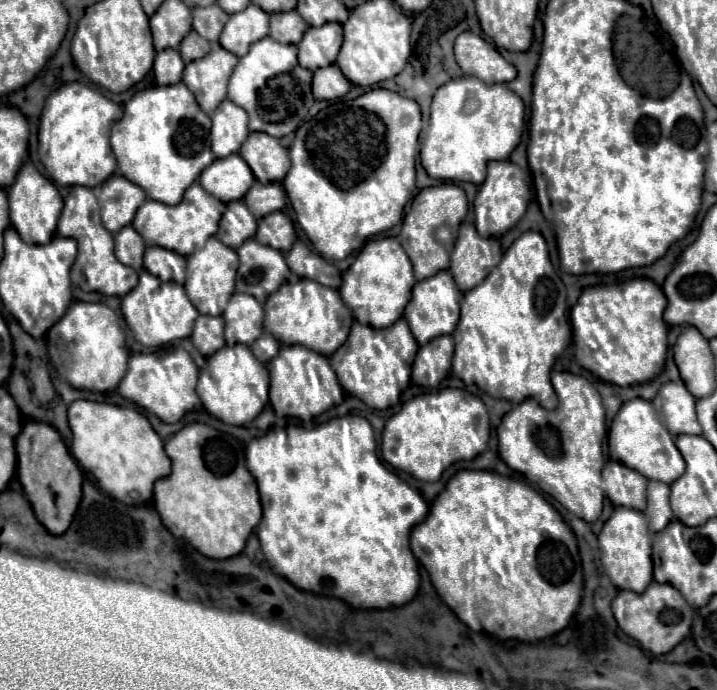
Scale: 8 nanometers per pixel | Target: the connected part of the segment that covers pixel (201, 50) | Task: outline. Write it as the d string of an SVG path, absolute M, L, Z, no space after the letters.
M195 30L189 32L179 46L179 54L183 56L185 62L191 62L191 60L197 60L199 56L205 56L209 50L211 50L211 44L207 44L207 40L203 40Z

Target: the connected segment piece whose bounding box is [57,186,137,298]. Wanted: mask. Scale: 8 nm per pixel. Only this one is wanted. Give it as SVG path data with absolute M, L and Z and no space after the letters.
M73 186L69 196L65 198L65 206L59 216L57 224L59 236L75 238L79 244L77 260L71 268L71 282L79 286L85 292L99 292L105 296L125 296L135 288L137 284L137 272L125 264L121 264L115 258L115 252L111 252L111 234L103 228L101 216L99 216L99 204L91 188L85 186Z

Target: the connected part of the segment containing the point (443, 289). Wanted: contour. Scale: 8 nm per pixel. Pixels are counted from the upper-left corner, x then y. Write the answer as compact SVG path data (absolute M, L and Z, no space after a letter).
M447 270L437 272L435 276L421 280L413 286L411 290L411 300L405 306L405 314L403 318L411 324L411 332L415 334L417 342L423 346L427 342L431 342L437 336L443 334L451 334L459 322L459 302L461 302L461 292L455 286L453 276Z

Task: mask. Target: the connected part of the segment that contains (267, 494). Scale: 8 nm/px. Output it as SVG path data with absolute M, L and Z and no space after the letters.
M359 416L333 418L311 430L294 425L273 428L247 444L247 470L259 484L263 506L257 536L267 562L293 586L341 598L355 608L389 608L413 600L419 566L409 548L409 532L429 512L423 496L385 468L375 450L373 428Z

